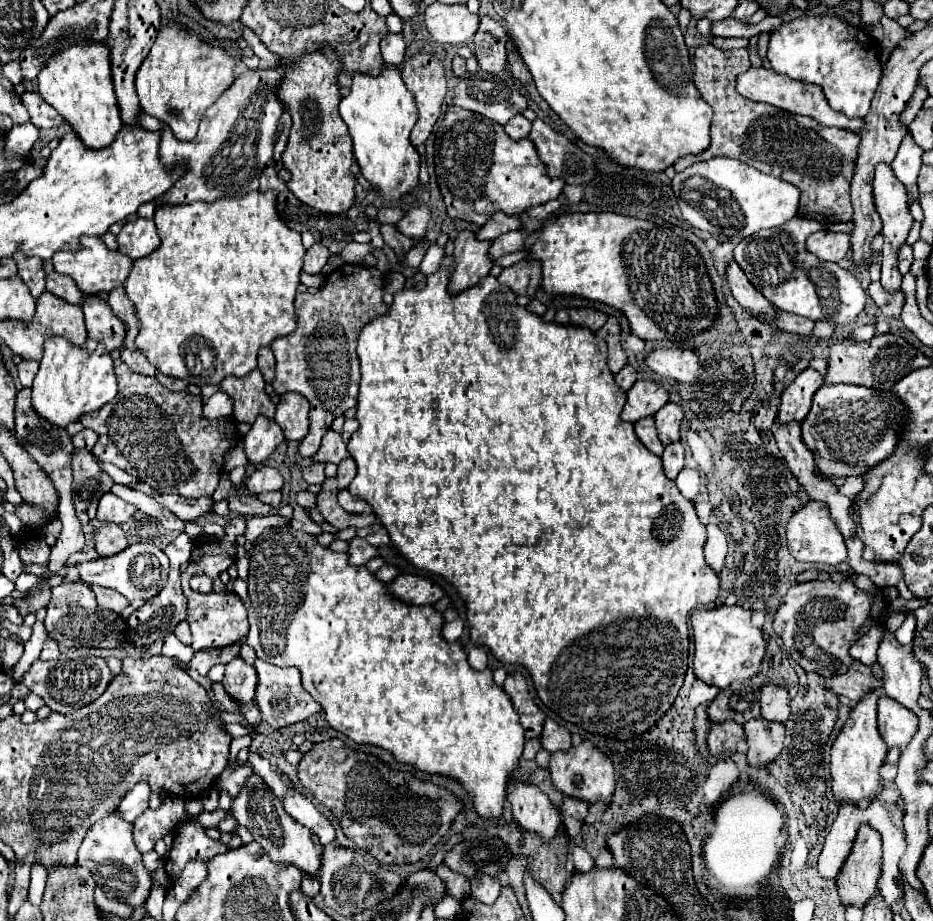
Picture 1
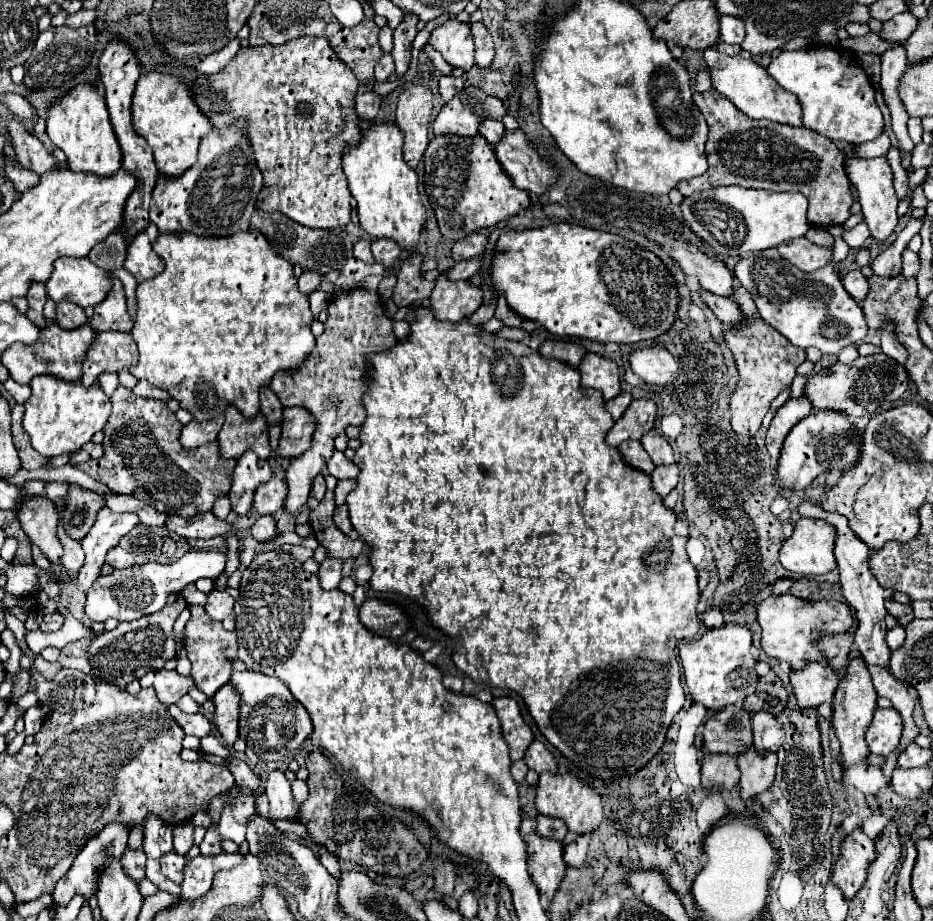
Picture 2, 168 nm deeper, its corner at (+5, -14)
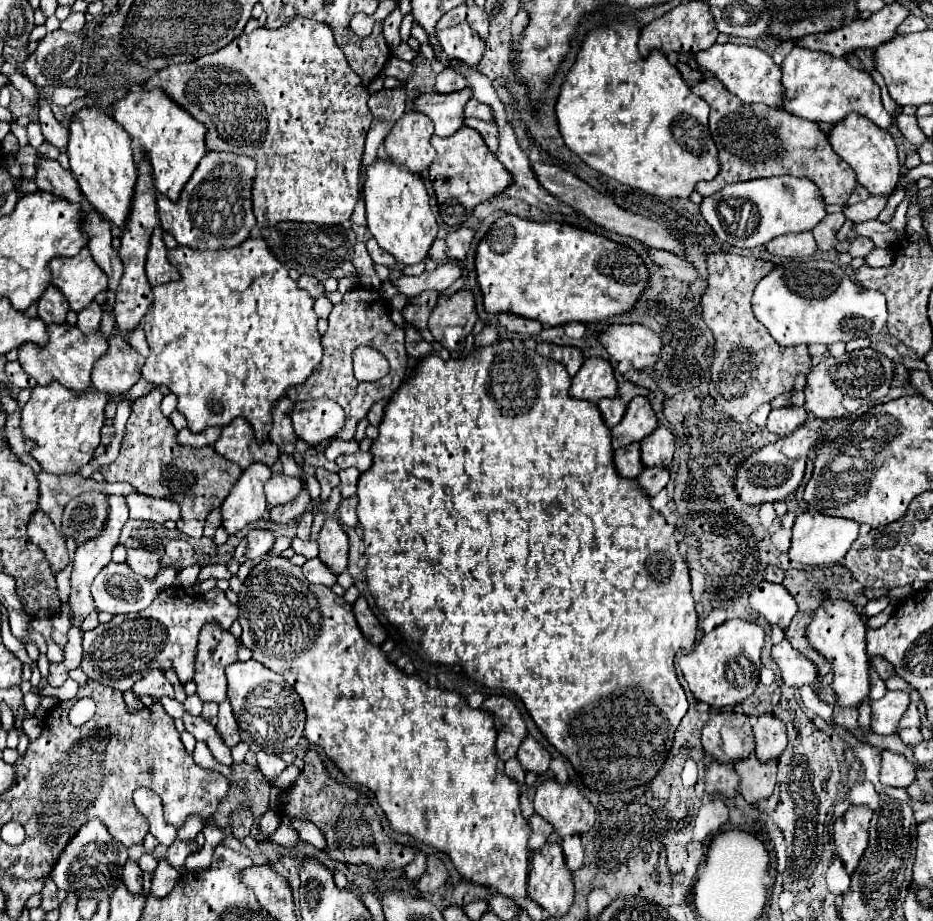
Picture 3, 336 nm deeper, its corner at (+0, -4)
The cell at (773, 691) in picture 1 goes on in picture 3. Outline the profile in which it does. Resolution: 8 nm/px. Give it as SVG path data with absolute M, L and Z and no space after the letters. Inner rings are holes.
M773 713L759 715L753 723L753 733L755 733L755 755L759 761L769 761L769 759L779 759L787 745L787 727L781 719L777 719Z

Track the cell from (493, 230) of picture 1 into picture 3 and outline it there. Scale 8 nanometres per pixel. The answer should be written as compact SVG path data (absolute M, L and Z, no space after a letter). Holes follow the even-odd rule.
M461 227L453 233L447 235L447 251L445 255L453 261L465 261L467 257L467 251L471 247L471 241L475 237L475 229L469 229L469 227Z

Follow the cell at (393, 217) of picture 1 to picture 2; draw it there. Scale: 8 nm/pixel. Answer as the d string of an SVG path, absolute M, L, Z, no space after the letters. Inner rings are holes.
M360 239L354 245L354 257L356 259L362 259L364 263L374 263L374 257L370 253L370 239Z

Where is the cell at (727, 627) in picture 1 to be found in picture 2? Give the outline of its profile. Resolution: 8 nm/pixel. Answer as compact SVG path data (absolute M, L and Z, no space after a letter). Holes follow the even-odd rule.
M724 625L720 629L710 629L702 639L682 643L678 647L678 657L684 671L684 681L690 697L702 703L710 711L720 711L728 705L744 701L756 691L756 659L750 655L752 633L740 625Z

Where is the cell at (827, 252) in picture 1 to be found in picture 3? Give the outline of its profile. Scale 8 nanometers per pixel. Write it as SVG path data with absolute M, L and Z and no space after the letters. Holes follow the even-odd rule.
M811 231L789 233L769 241L767 251L779 257L789 257L789 259L809 259L811 255L817 253L817 243Z

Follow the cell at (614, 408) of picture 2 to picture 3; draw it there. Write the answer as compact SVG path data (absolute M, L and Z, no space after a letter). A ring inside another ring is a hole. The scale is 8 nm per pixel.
M613 397L613 399L601 399L599 403L599 409L601 409L601 415L605 419L605 423L609 427L617 425L621 419L623 419L623 413L627 409L627 403L621 399L621 397Z

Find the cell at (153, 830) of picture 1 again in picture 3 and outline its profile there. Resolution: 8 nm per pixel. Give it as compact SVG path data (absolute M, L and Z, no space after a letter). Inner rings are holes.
M127 861L123 867L123 881L131 893L141 893L143 891L143 871L137 861Z

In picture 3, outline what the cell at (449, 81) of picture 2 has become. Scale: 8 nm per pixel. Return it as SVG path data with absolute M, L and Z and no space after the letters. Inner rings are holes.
M443 69L437 79L435 79L435 89L437 93L453 93L453 91L461 91L465 89L467 81L461 73L453 71L453 69Z

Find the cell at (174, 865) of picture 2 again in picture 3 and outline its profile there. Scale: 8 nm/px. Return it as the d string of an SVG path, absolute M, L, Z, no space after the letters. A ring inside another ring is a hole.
M163 857L153 873L153 885L151 885L151 893L149 895L157 895L157 897L165 897L167 893L173 891L173 887L179 881L179 871Z

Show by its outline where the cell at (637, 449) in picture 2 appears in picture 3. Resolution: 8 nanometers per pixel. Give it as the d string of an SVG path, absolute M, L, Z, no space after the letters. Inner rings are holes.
M633 443L633 445L617 449L615 465L617 465L617 473L621 473L621 477L627 477L627 479L637 477L637 473L641 473L645 469L645 465L641 461L641 445Z

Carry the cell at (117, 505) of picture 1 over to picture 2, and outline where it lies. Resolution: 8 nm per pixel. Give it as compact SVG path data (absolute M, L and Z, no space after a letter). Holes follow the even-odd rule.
M104 507L98 513L96 523L92 525L92 529L88 531L88 535L80 541L84 553L86 553L86 561L80 567L74 583L78 585L78 589L82 589L84 593L92 587L94 579L100 577L100 569L106 563L106 553L118 545L118 541L130 533L132 527L138 525L138 517L132 513L114 513L108 507Z

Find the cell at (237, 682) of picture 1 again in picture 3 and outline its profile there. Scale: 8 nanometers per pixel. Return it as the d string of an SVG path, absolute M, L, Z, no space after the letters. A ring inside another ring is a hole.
M225 699L225 701L219 705L219 713L217 713L217 717L219 717L217 731L221 733L223 741L225 741L229 747L237 745L237 743L241 741L241 737L239 737L239 727L237 727L237 721L235 721L235 715L233 715L231 701Z

